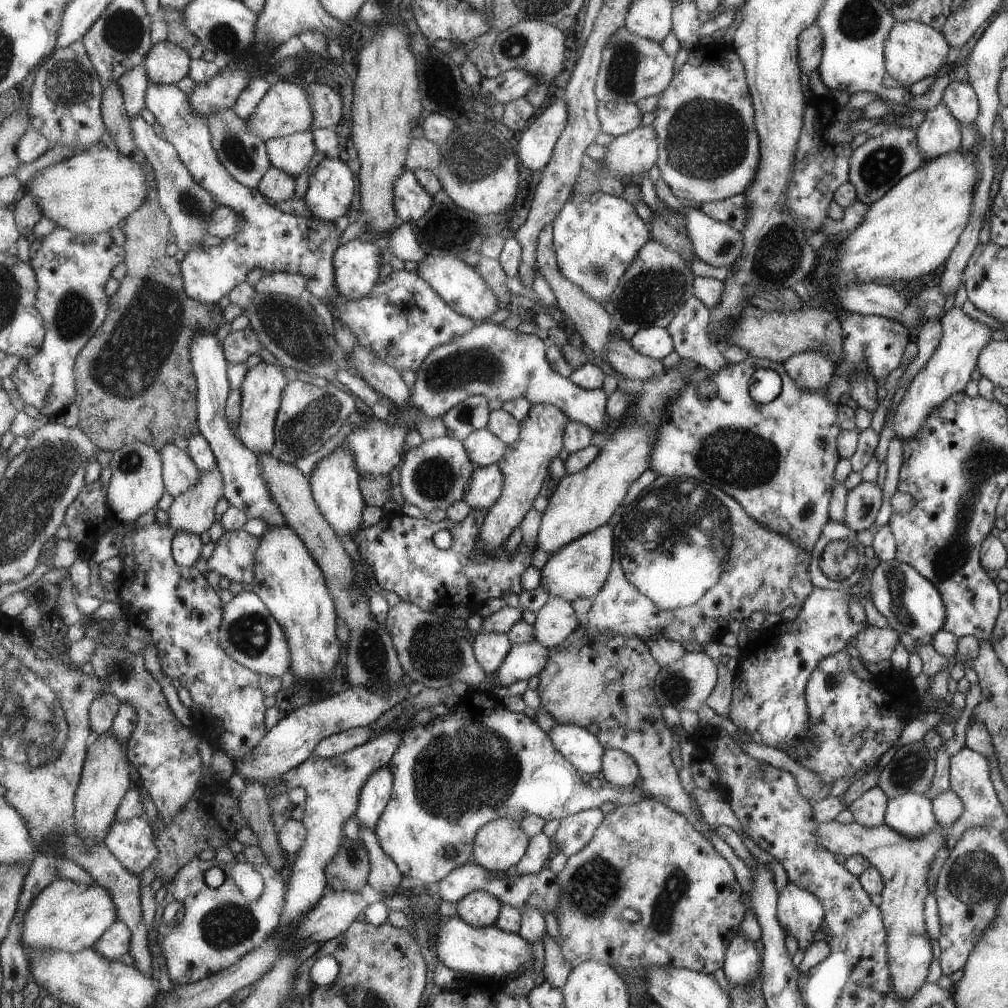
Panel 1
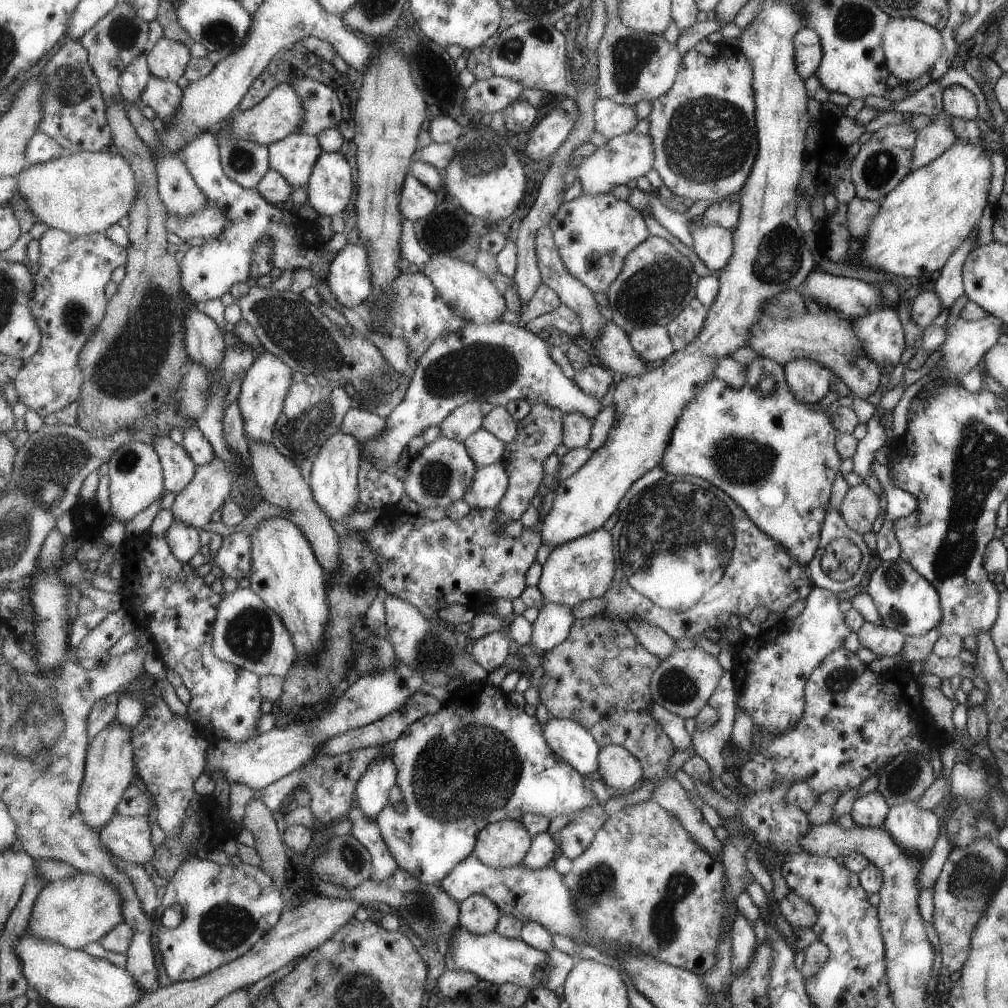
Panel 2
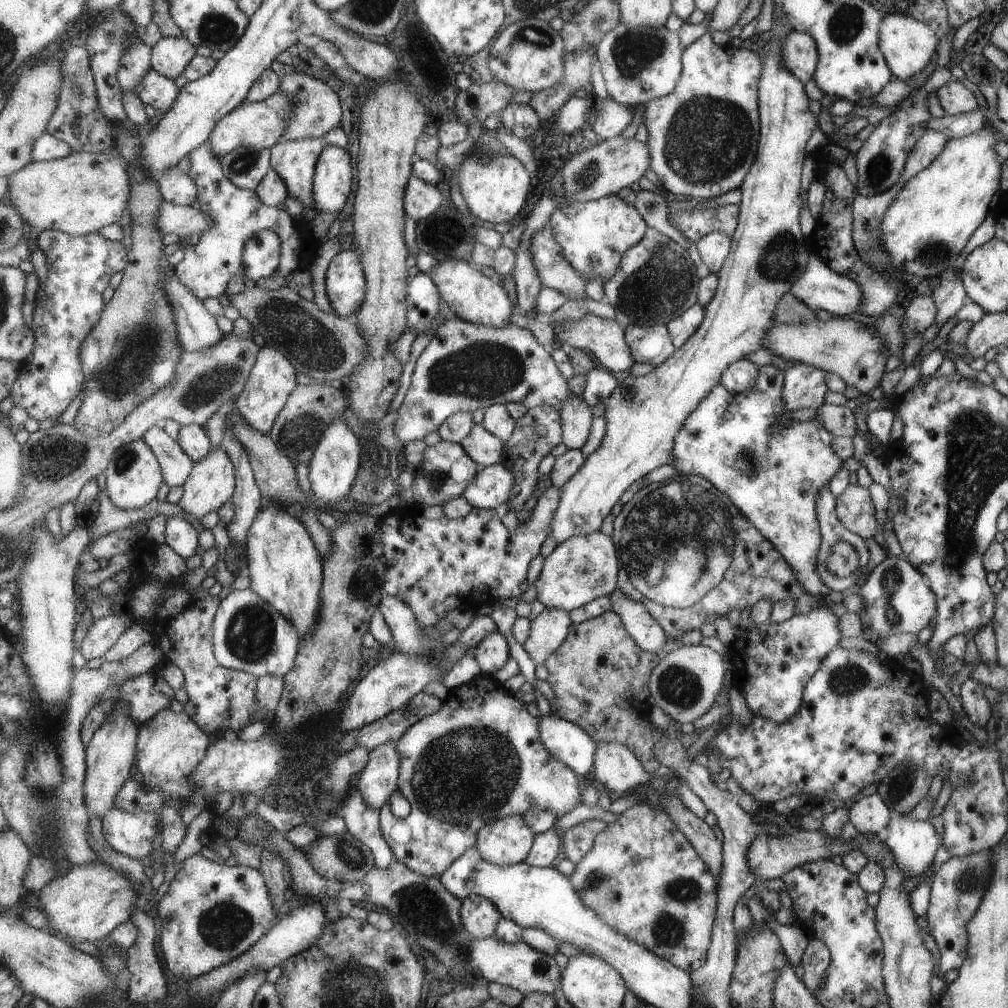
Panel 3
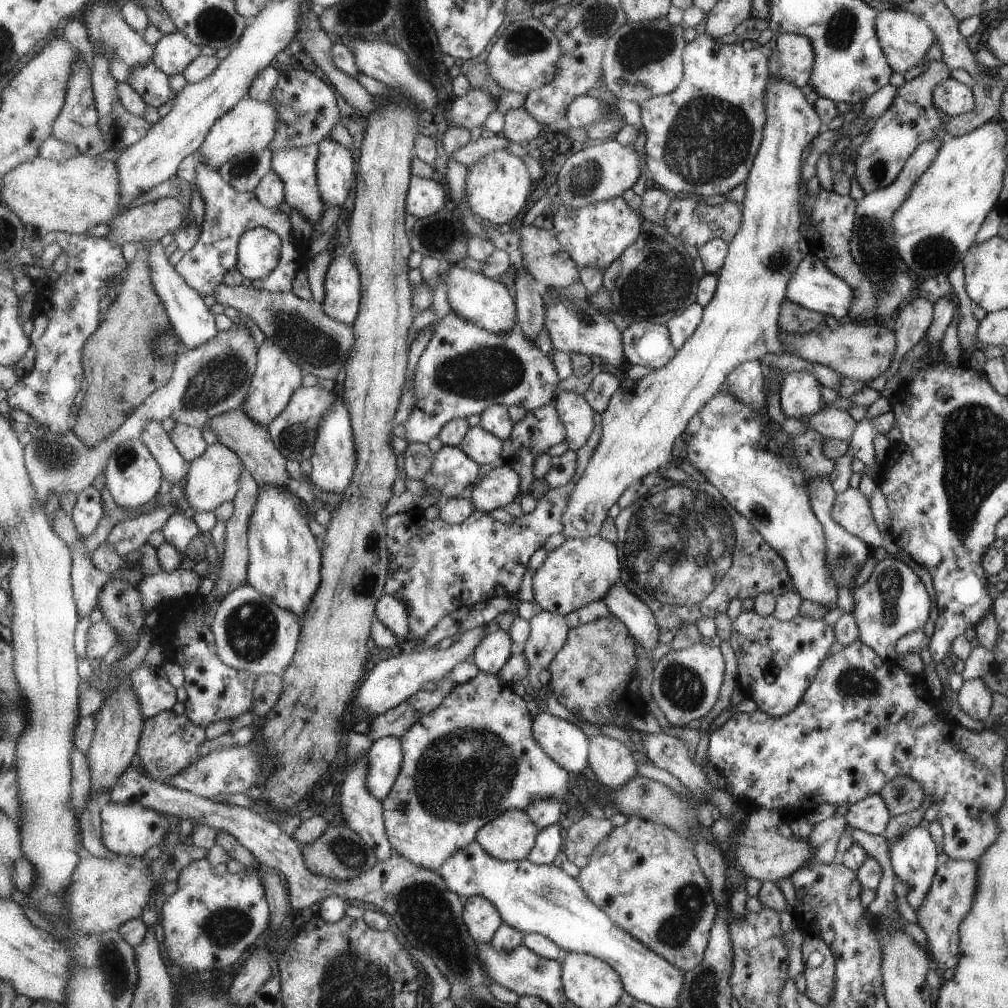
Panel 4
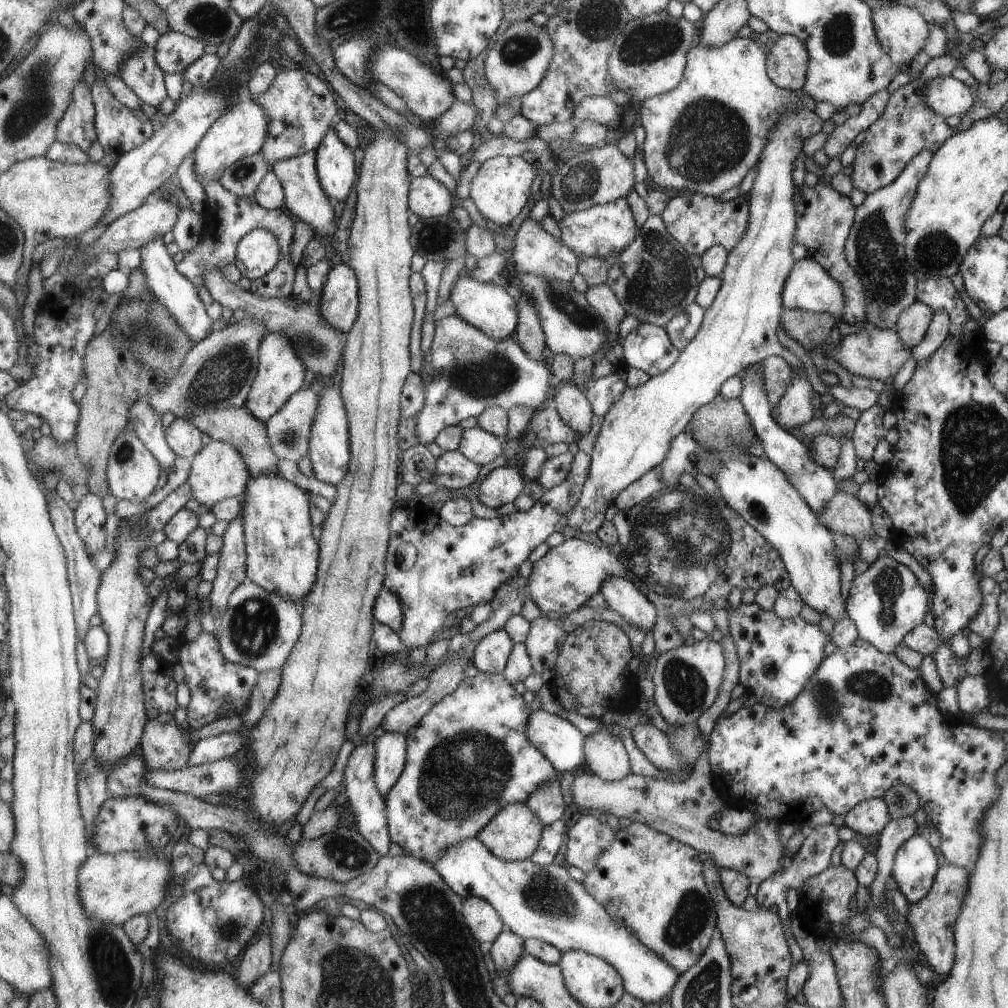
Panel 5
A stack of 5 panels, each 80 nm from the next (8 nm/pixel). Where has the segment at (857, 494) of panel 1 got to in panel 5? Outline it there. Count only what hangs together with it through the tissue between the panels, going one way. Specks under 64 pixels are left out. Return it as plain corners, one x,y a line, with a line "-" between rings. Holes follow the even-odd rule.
836,492
825,508
816,513
816,519
829,531
853,538
875,540
869,509
856,497

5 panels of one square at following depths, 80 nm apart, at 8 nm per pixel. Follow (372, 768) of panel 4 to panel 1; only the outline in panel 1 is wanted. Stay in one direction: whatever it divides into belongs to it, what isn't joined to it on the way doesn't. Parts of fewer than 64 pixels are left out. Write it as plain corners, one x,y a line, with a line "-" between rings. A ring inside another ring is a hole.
390,765
375,771
361,789
360,803
356,810
358,824
376,830
377,823
393,798
394,774

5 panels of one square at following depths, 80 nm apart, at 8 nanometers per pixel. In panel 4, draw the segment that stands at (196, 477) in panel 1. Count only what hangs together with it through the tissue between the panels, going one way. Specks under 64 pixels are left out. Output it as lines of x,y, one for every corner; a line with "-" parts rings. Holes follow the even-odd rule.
151,421
140,438
160,462
164,477
169,483
176,484
181,478
186,478
190,464
187,464
188,460
180,453
161,421

